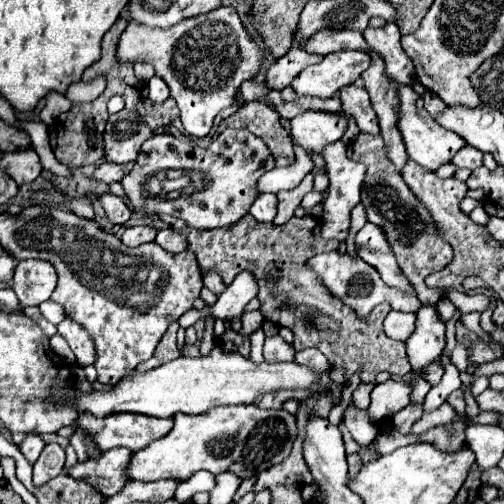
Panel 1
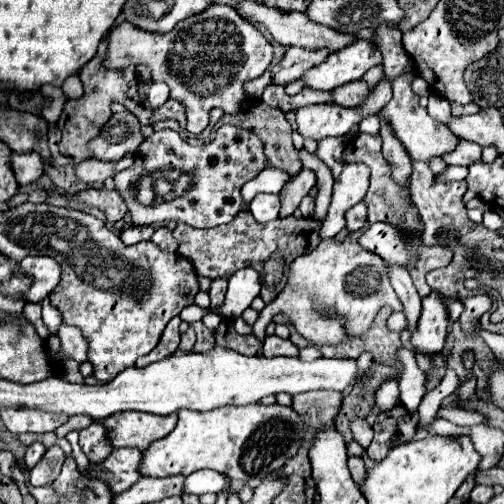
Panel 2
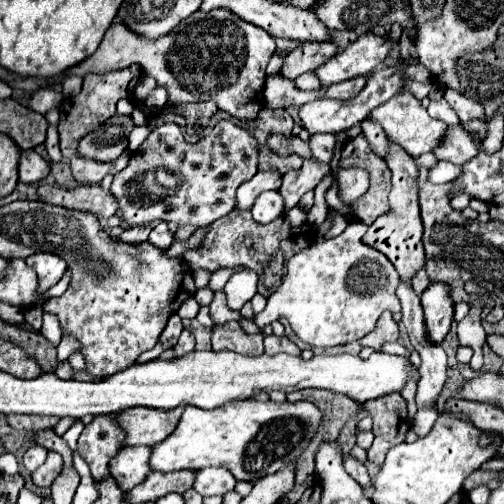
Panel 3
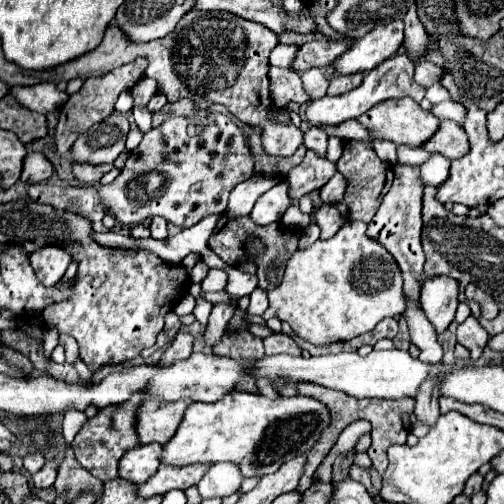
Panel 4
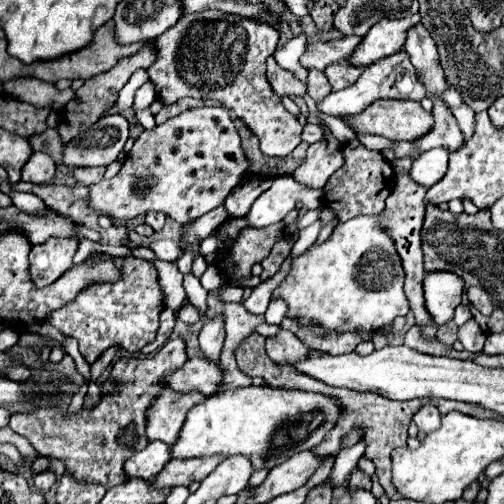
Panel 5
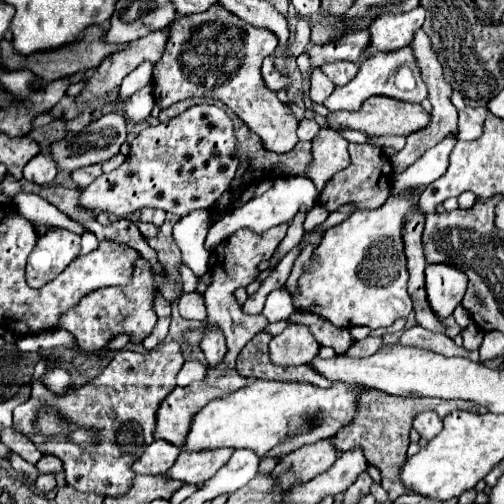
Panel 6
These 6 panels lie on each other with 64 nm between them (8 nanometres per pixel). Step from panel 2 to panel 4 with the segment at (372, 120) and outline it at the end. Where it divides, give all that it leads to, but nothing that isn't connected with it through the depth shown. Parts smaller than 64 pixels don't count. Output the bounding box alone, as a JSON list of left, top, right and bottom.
[374,138,396,164]

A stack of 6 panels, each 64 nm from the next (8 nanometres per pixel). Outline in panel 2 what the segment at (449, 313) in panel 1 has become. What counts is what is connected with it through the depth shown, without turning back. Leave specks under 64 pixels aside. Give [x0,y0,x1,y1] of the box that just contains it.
[444,298,464,322]

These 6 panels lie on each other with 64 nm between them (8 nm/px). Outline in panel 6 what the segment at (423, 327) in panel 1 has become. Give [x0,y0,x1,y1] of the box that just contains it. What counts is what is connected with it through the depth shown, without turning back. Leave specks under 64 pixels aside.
[426,264,468,318]

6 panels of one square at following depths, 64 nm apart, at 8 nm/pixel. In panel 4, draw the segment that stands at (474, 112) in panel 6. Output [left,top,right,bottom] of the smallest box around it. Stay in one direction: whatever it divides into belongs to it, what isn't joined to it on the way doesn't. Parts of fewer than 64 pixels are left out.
[432,102,466,126]

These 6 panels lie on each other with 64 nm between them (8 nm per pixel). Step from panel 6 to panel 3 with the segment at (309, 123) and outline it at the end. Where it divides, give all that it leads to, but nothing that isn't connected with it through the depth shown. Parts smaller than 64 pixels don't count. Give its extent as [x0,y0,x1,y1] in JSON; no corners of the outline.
[308,134,336,162]

